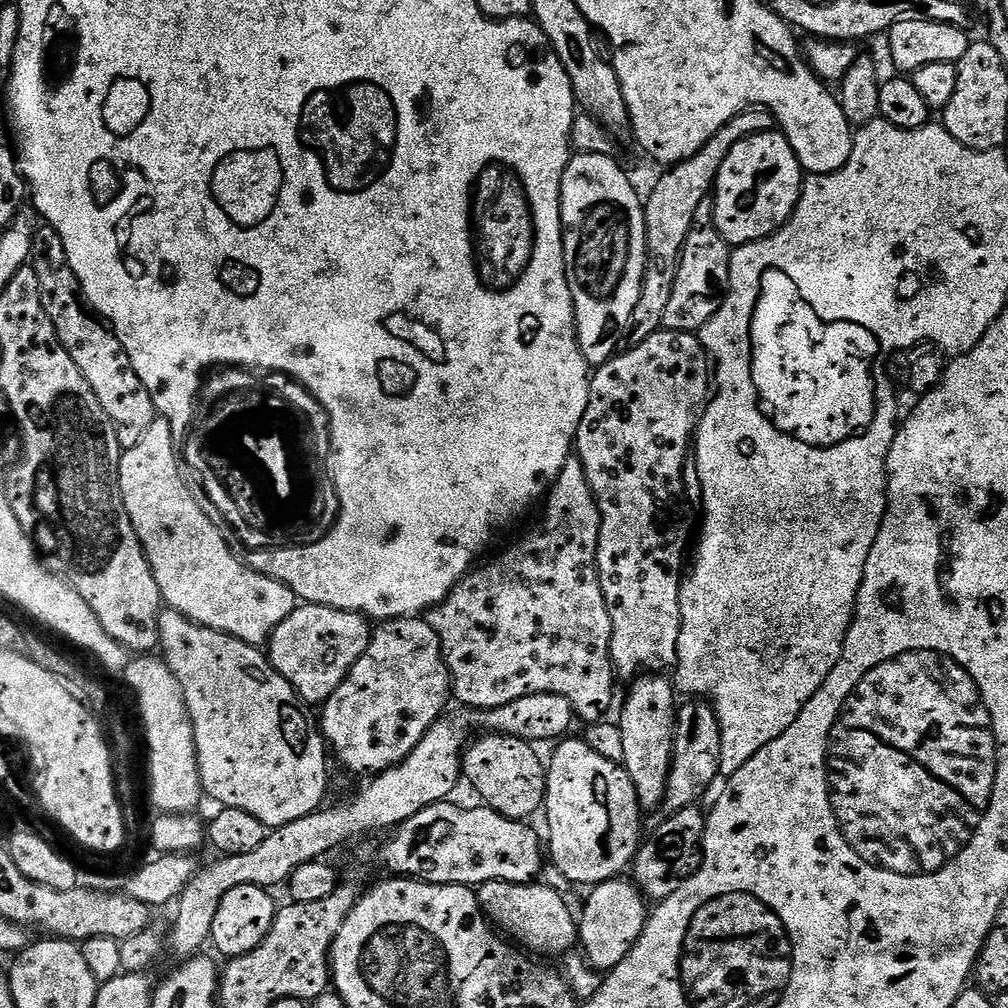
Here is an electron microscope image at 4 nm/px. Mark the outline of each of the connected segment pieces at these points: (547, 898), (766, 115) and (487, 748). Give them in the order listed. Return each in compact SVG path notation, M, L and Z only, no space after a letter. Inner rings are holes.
M491 880L479 885L478 895L480 908L485 916L505 937L511 938L521 949L529 953L537 952L537 954L532 953L537 957L556 956L560 958L565 952L573 951L577 947L577 917L573 909L568 908L566 902L562 902L558 893L550 890L546 885L539 882L515 884Z
M749 110L738 114L698 154L686 158L680 164L671 165L660 176L660 181L652 188L652 193L643 201L644 221L646 222L646 246L648 261L644 267L644 281L638 298L638 306L634 306L632 326L626 333L629 345L641 344L650 334L664 328L666 305L670 303L670 293L674 291L674 278L678 278L678 266L682 258L682 250L686 238L692 232L694 214L703 200L709 199L716 183L718 170L722 170L722 162L726 162L726 154L734 150L738 142L747 136L773 131L777 127L776 120L767 110Z
M499 734L481 735L464 749L463 779L472 783L487 807L511 820L527 821L532 818L528 816L543 809L544 791L548 788L546 764L536 752L539 751L526 740Z

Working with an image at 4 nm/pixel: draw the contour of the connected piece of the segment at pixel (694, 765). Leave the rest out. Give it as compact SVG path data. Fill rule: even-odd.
M688 702L676 713L676 737L672 748L672 769L668 775L668 790L664 793L662 805L665 813L671 814L683 808L693 807L696 799L721 775L720 719L716 710L708 702Z

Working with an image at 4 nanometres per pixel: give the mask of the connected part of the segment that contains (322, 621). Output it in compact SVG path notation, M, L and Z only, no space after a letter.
M301 603L276 627L266 645L272 665L309 706L323 705L342 686L346 674L362 658L372 640L373 629L359 612L334 610L321 604Z

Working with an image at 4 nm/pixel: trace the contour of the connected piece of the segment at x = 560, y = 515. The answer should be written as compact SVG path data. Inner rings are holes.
M569 458L562 474L549 488L542 507L544 507L544 517L541 518L540 525L533 532L526 533L513 548L506 549L497 560L473 567L467 576L462 577L456 583L454 590L441 604L428 609L426 619L430 627L438 634L440 649L444 651L444 663L448 665L448 675L452 678L452 692L455 699L457 696L461 700L461 705L470 708L497 708L530 694L562 694L562 698L570 702L577 717L581 721L584 719L585 725L595 724L603 721L607 717L604 715L612 708L612 680L614 681L614 669L610 658L612 627L610 626L610 614L606 610L606 598L602 598L600 572L596 569L596 555L600 545L600 511L594 494L590 490L586 470L579 458Z

